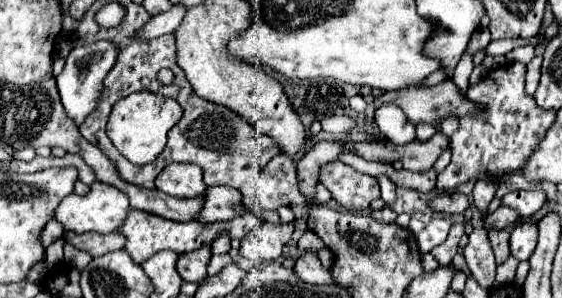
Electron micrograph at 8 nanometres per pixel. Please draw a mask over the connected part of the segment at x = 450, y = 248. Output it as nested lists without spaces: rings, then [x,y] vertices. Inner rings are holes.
[[[453,223],[451,225],[451,231],[449,231],[449,237],[445,239],[445,243],[441,243],[439,247],[435,247],[431,253],[433,257],[439,261],[439,265],[449,265],[453,255],[457,253],[457,245],[459,245],[459,239],[463,235],[463,223]]]

